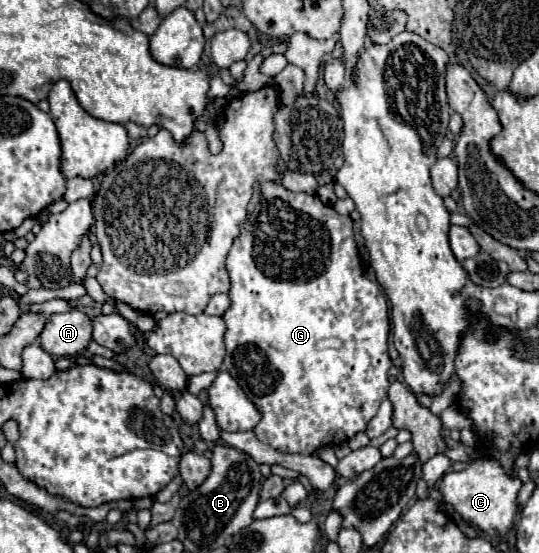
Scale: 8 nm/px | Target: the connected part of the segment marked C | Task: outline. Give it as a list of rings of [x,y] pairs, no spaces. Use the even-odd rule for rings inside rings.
[[[481,457],[475,459],[467,469],[447,473],[439,485],[439,491],[443,493],[445,501],[453,505],[461,517],[473,525],[477,525],[483,533],[495,537],[505,537],[507,531],[513,527],[515,515],[519,513],[517,493],[521,489],[521,481],[517,475],[511,475],[509,469],[505,469],[497,459]]]

